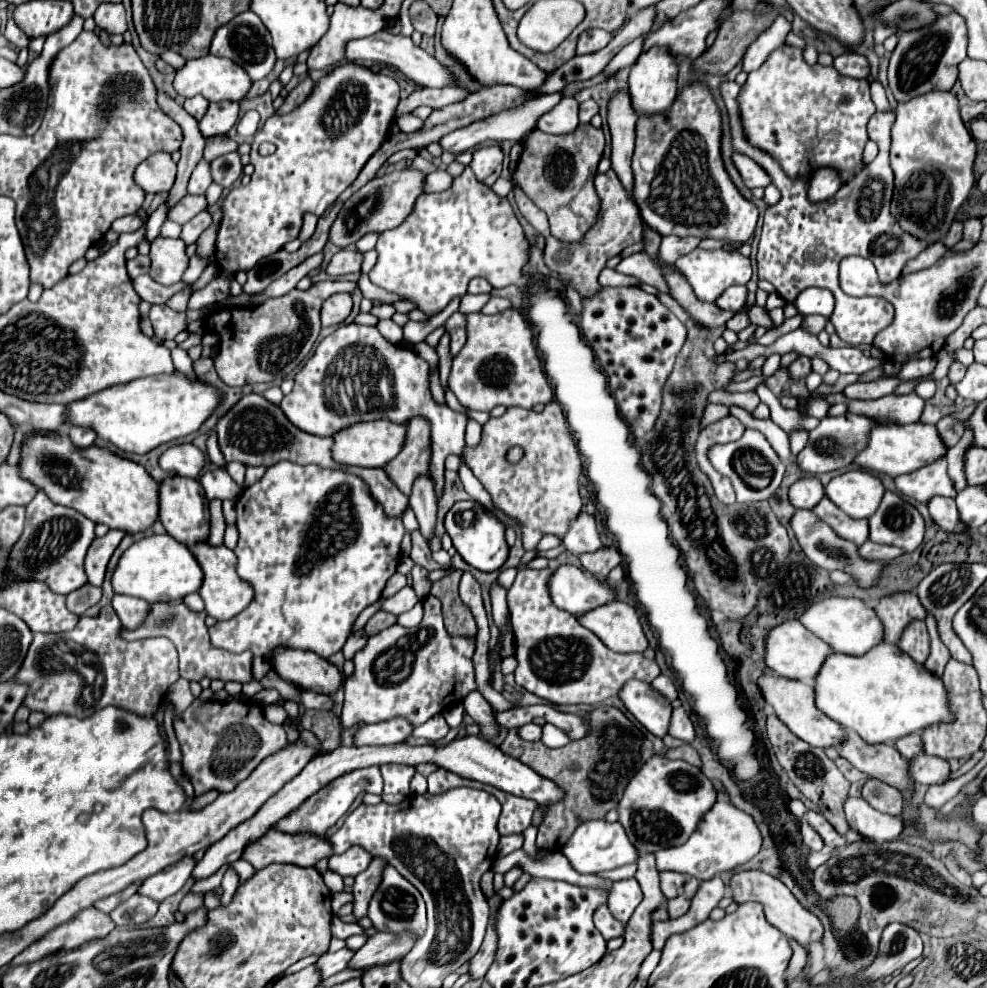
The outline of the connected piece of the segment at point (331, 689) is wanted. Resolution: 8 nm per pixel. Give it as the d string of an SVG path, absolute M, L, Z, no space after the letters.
M279 648L271 662L281 678L299 686L301 690L331 696L343 686L345 676L339 672L339 668L313 652Z

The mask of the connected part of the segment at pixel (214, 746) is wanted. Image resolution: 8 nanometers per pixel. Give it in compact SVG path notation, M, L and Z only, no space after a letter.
M193 700L179 722L175 722L175 734L183 752L183 770L191 778L195 796L213 788L219 792L233 790L263 758L287 744L285 730L267 722L263 708L251 700L247 700L247 704Z

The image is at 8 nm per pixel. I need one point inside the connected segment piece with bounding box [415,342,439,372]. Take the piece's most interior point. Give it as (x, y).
(423, 349)

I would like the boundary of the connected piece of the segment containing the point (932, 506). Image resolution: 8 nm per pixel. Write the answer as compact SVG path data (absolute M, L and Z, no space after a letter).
M935 496L931 498L931 502L927 502L927 508L929 508L929 514L931 518L947 532L965 532L967 528L961 524L959 520L959 512L957 512L957 506L955 506L955 500L953 498L943 498L943 496Z

